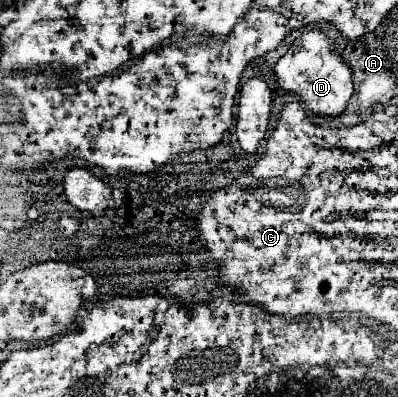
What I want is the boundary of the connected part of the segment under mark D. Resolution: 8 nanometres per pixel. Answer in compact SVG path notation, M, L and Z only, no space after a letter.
M320 30L304 32L290 46L290 50L278 60L274 70L276 70L278 86L288 94L298 96L308 106L308 110L316 116L324 116L324 118L340 116L346 110L346 104L354 92L350 68L338 56L328 36Z

